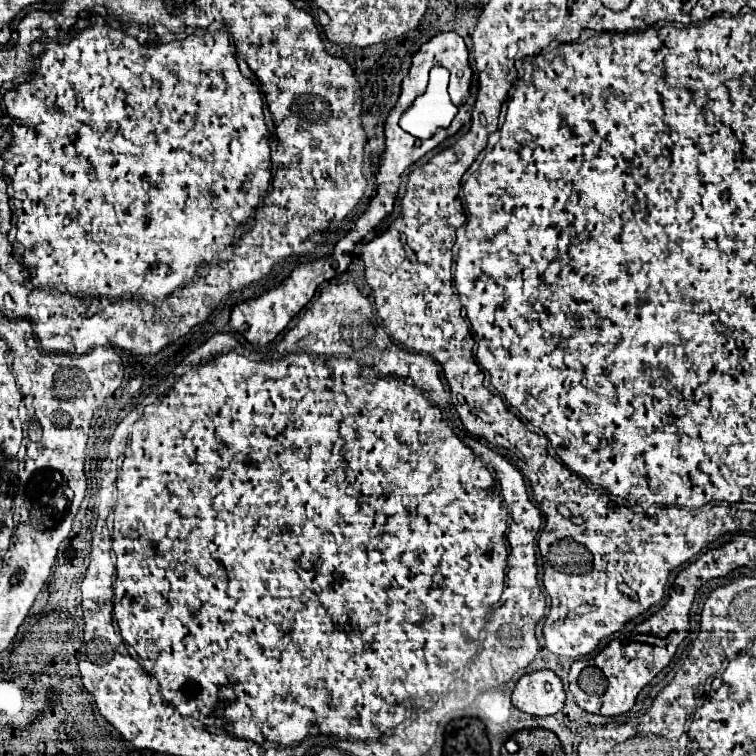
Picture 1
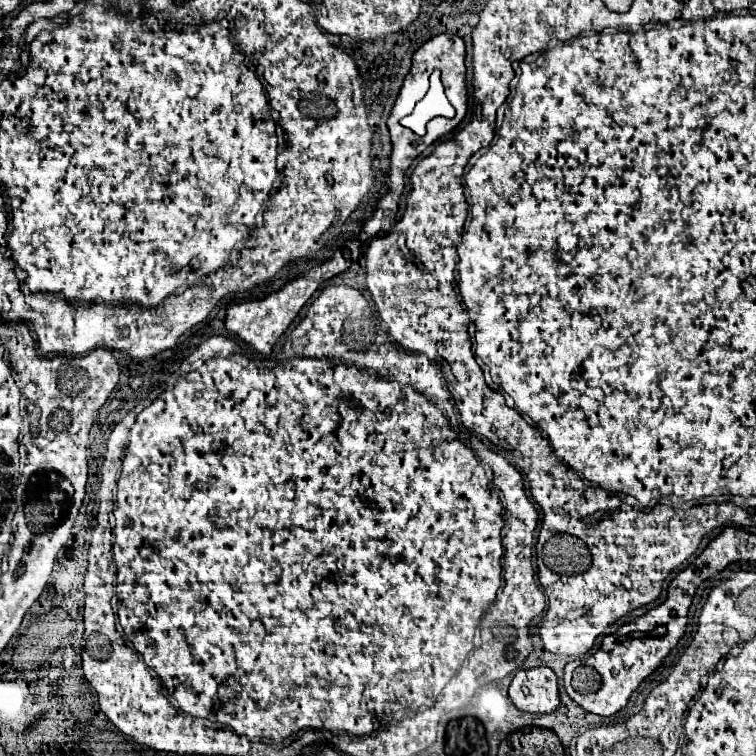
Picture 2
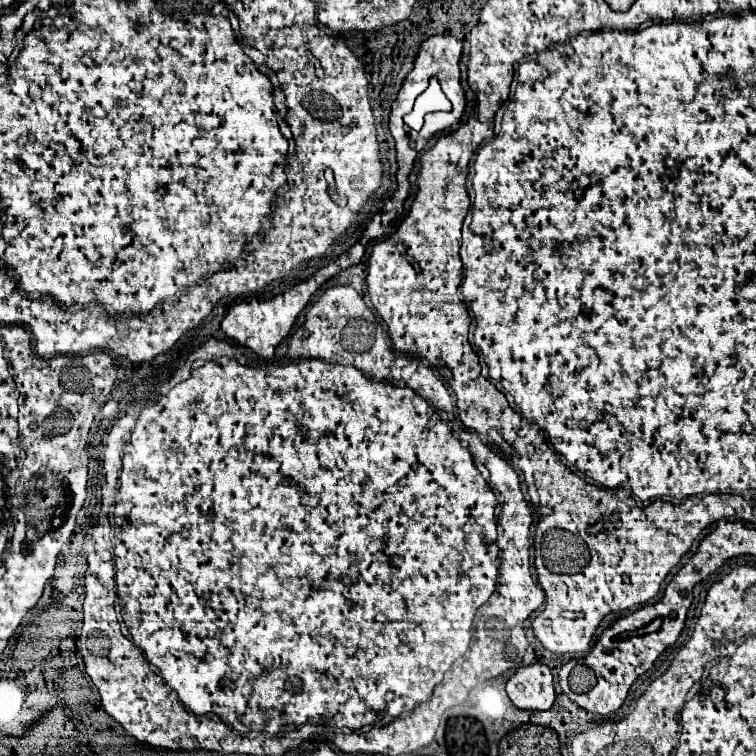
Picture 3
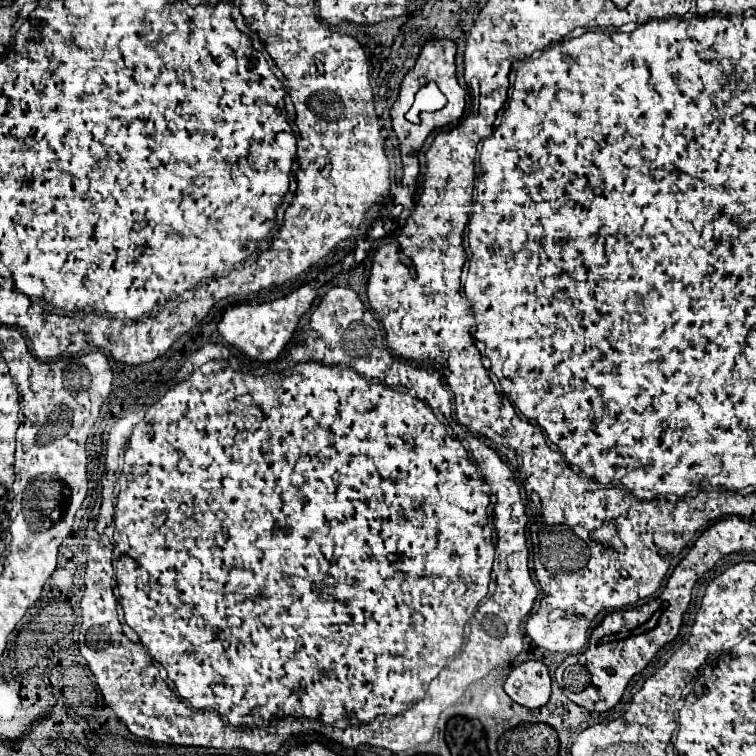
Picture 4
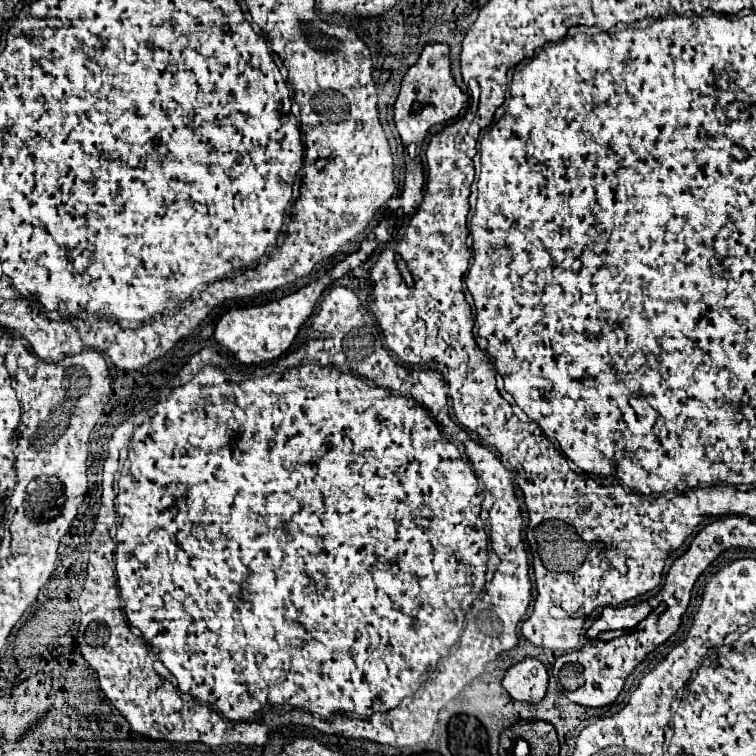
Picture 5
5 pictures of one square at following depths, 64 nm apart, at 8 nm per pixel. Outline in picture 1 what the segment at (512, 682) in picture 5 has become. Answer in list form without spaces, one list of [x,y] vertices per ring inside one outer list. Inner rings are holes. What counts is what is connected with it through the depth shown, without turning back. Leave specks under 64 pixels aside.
[[[536,670],[524,674],[512,692],[512,704],[528,714],[556,714],[564,706],[564,688],[552,670]]]

